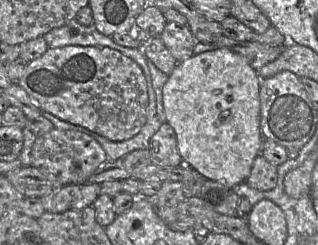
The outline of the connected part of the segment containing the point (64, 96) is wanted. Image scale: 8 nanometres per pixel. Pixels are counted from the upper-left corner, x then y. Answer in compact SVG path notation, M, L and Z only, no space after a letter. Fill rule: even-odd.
M69 45L59 48L48 48L46 52L40 57L28 62L24 74L16 83L22 87L30 96L32 101L42 110L46 111L57 118L69 122L71 124L79 125L90 131L93 131L110 141L125 141L137 135L144 126L147 119L147 108L149 97L147 93L146 80L141 68L132 59L126 57L119 51L110 49L105 46L77 46Z

